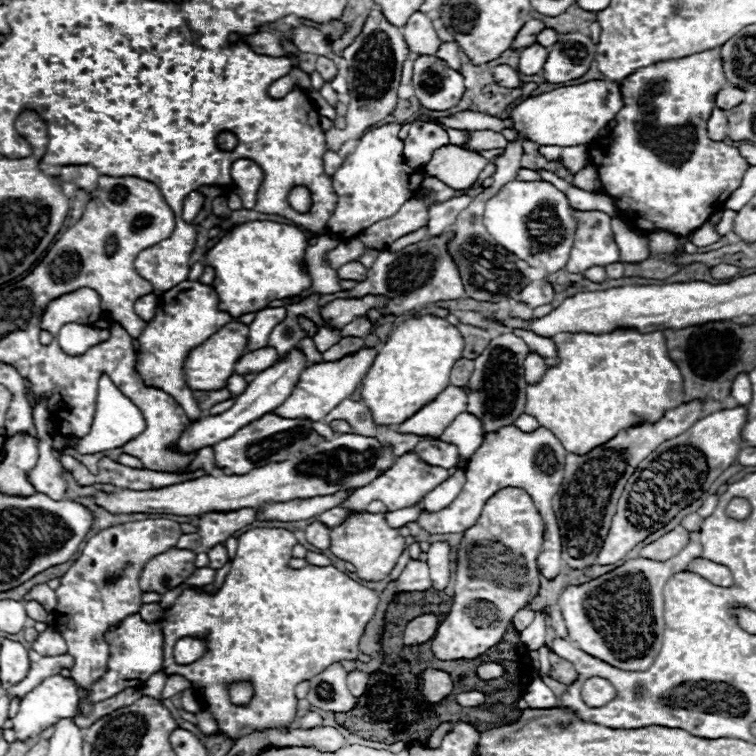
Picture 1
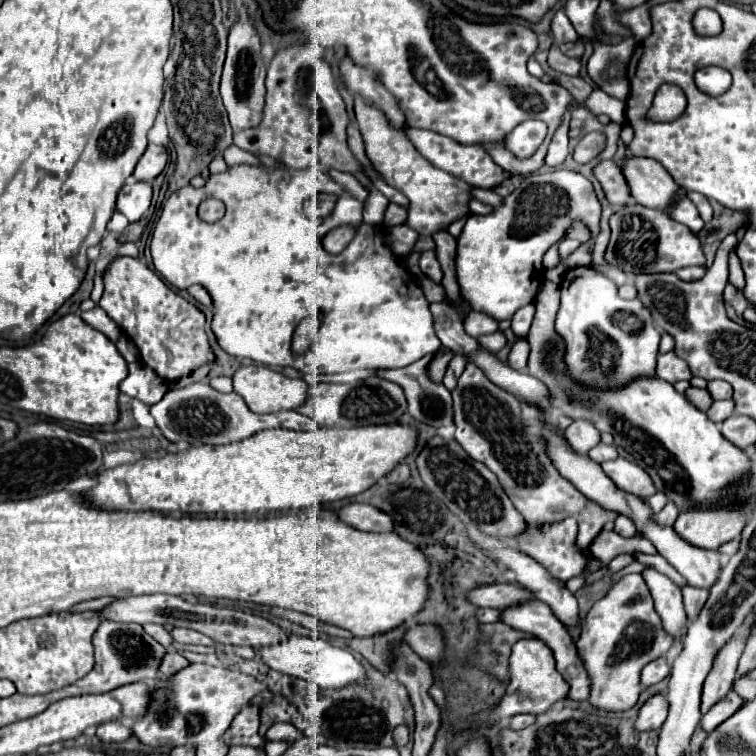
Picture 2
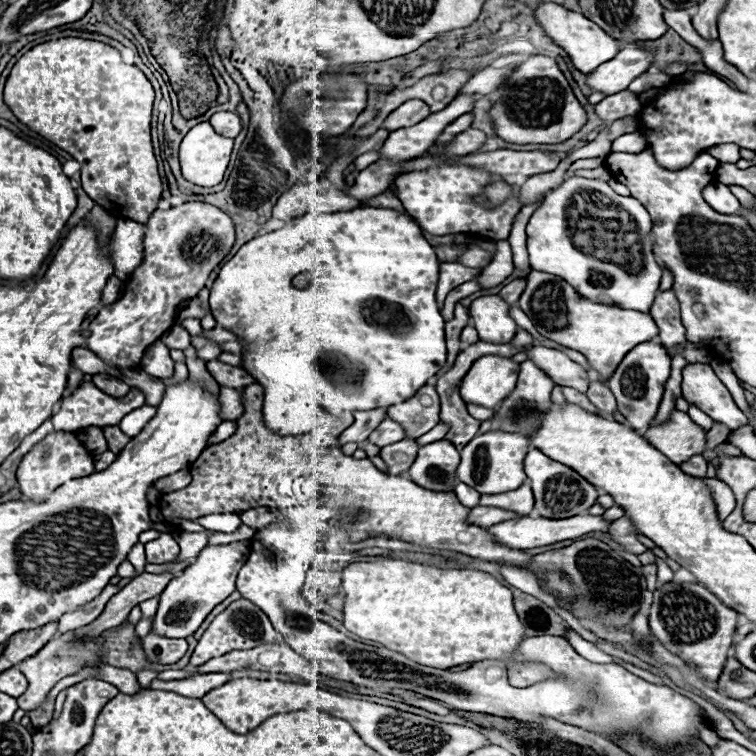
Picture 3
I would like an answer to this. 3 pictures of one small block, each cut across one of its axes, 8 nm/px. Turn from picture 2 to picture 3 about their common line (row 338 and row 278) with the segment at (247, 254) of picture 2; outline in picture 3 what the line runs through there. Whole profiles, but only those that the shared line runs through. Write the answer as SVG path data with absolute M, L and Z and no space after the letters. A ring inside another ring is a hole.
M364 206L364 208L343 211L348 212L310 212L302 218L294 218L292 222L288 222L280 230L268 232L264 236L254 238L252 242L246 242L238 250L238 254L230 262L224 264L224 268L220 270L220 274L214 280L214 286L210 290L210 312L216 318L216 322L222 324L226 330L242 336L250 344L250 348L242 350L242 354L244 354L242 366L252 376L256 376L256 382L260 382L264 386L264 424L280 436L292 436L294 434L294 432L288 432L288 428L290 428L288 422L294 420L296 410L302 408L302 404L298 404L298 402L306 402L306 398L312 398L312 394L314 394L314 398L322 398L318 402L330 412L338 412L338 410L354 412L354 410L388 408L388 406L392 406L396 402L404 402L412 394L416 394L416 390L420 390L426 384L426 380L430 376L434 376L446 362L444 318L440 316L440 310L436 306L438 260L436 260L434 250L426 242L420 226L414 222L414 218L410 218L406 214L398 214L392 208ZM300 272L314 274L314 282L310 284L310 288L298 290L290 284L290 280ZM372 304L400 304L400 306L372 306ZM258 334L268 334L268 336L258 336ZM298 380L300 380L300 386L294 384ZM294 386L296 386L296 392L300 392L300 394L294 394ZM328 396L330 396L332 406L326 406Z

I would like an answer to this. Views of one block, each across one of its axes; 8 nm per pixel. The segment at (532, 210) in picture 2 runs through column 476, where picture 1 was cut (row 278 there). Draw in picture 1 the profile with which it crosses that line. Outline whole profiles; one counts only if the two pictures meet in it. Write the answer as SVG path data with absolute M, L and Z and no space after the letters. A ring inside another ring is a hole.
M246 222L224 234L204 256L204 264L216 272L214 290L220 298L218 308L234 320L242 314L266 308L272 300L300 296L312 286L306 270L302 270L308 238L296 226L278 222Z

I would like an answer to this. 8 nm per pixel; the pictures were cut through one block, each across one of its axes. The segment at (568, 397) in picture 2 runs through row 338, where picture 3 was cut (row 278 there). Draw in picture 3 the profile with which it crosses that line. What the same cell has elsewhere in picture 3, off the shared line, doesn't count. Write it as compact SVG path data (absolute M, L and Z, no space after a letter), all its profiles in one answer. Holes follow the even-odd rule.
M532 270L526 276L526 280L528 286L520 296L518 304L538 326L540 334L572 350L582 352L588 358L590 366L604 380L612 376L612 372L622 362L624 354L628 354L628 350L632 350L636 344L644 340L658 336L660 332L650 314L638 310L626 310L620 306L590 302L588 298L582 298L578 292L574 292L574 288L568 282L564 282L554 274Z

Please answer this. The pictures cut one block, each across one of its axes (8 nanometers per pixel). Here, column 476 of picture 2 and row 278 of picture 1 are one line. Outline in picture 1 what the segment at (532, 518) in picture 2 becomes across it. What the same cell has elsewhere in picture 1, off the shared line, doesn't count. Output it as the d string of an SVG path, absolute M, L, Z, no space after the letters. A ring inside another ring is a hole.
M448 230L440 236L430 236L426 240L420 240L416 244L410 244L402 248L400 252L388 252L382 250L376 258L374 266L368 270L368 276L364 282L356 284L352 290L346 290L348 298L362 298L366 294L384 294L390 298L386 310L370 310L366 314L372 324L378 322L380 316L386 314L404 314L410 310L418 310L426 304L440 302L440 300L458 300L466 296L460 272L452 256L448 254L448 242L454 238L454 232Z

